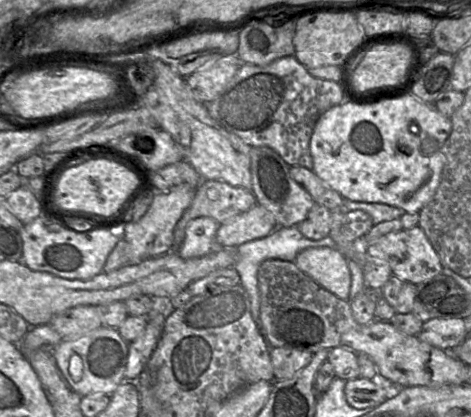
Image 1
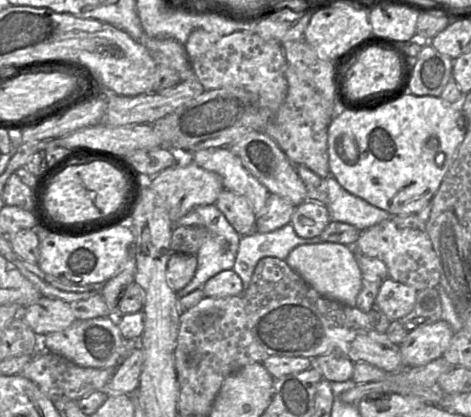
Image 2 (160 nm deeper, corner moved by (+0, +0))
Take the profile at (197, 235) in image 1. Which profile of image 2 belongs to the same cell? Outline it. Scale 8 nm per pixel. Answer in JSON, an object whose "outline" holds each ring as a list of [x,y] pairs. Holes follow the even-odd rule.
{"outline":[[[215,204],[198,206],[175,223],[175,226],[193,225],[206,227],[211,232],[211,236],[206,239],[199,248],[196,254],[197,270],[192,280],[182,290],[177,292],[179,298],[201,288],[210,278],[219,272],[224,270],[233,270],[240,239],[242,237],[236,232],[233,226],[228,222],[225,215],[216,207]]]}

